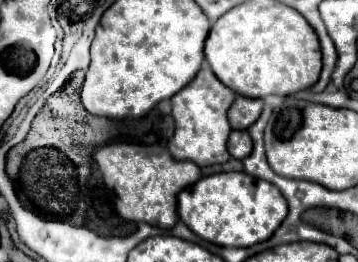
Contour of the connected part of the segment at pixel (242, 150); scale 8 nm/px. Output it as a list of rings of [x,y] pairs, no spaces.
[[[233,131],[229,135],[229,141],[227,141],[227,149],[231,153],[231,157],[235,159],[245,159],[249,153],[251,153],[251,137],[247,131]]]

